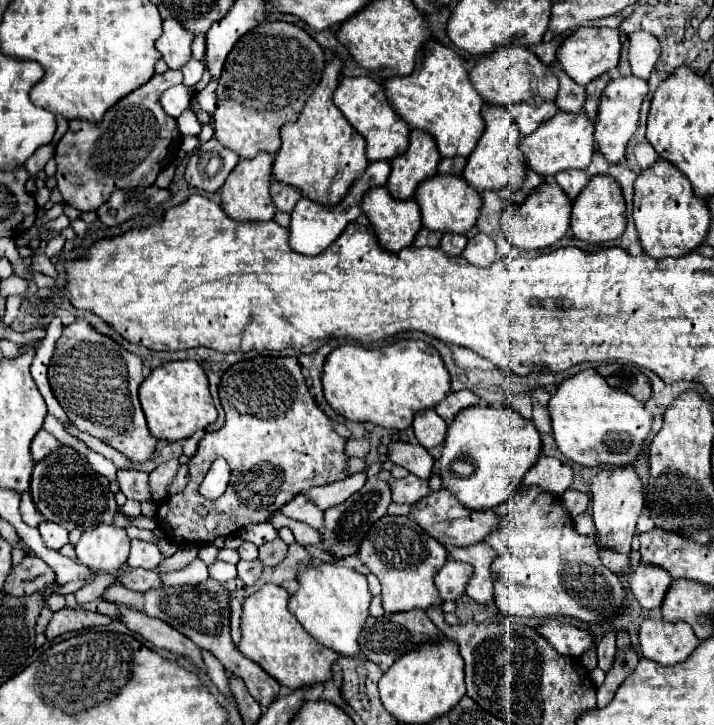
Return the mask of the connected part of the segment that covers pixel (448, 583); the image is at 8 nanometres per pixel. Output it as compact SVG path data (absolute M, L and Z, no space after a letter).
M450 557L446 561L446 565L438 571L436 579L434 579L434 583L438 587L438 597L442 601L456 601L464 593L464 589L466 589L470 573L472 573L470 565L454 561Z

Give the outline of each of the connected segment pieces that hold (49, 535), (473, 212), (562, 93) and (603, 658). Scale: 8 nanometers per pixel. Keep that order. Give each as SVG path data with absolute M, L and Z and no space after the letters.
M42 523L40 527L40 535L44 539L44 543L50 547L50 549L62 549L66 543L68 543L68 531L64 527L60 527L58 523Z
M434 175L430 179L426 179L424 183L420 183L418 191L414 193L416 203L420 205L420 213L422 213L422 225L428 227L430 231L452 231L452 233L468 233L482 209L482 197L480 193L470 187L462 177L456 175Z
M552 63L550 69L554 71L554 75L558 77L560 81L560 89L558 89L558 95L556 95L556 105L562 109L562 111L568 111L568 113L582 113L582 105L584 105L584 99L586 99L586 89L580 87L578 83L574 83L558 63Z
M604 633L598 643L598 667L608 671L612 667L612 659L616 653L616 633Z

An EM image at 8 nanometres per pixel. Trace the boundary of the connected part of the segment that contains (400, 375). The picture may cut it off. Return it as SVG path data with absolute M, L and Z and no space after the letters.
M404 341L404 347L390 343L376 349L344 343L326 357L322 387L338 415L388 429L406 429L418 411L434 409L450 393L450 375L440 353L424 341Z

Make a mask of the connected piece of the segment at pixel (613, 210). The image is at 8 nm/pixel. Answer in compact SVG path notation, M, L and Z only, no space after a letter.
M594 175L588 185L580 191L572 207L572 233L576 239L586 243L606 243L622 237L626 229L626 203L620 185L608 175Z

